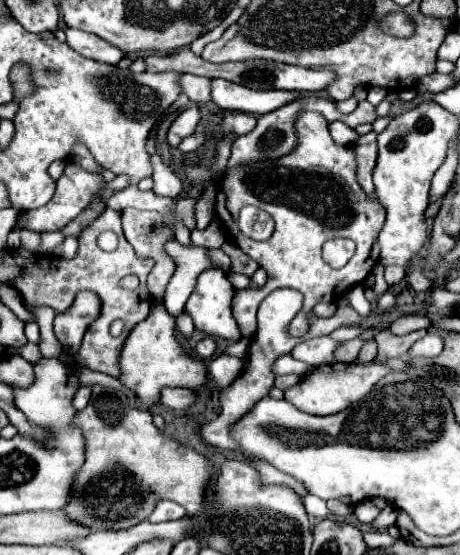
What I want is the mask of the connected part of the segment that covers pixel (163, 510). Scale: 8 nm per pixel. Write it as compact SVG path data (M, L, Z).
M158 501L154 513L150 515L148 521L160 523L160 521L170 521L170 519L182 519L184 515L186 515L186 511L182 509L182 505L174 503L174 501Z

